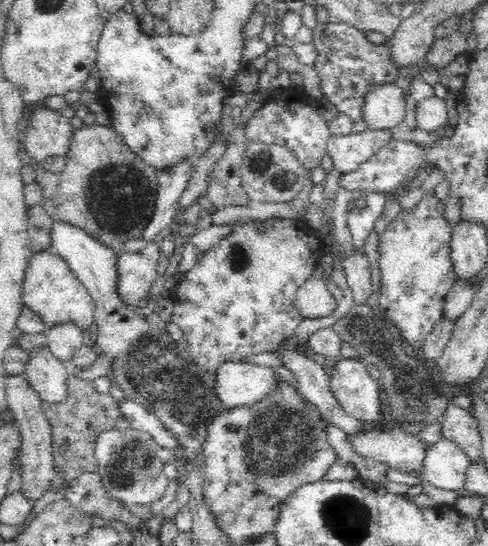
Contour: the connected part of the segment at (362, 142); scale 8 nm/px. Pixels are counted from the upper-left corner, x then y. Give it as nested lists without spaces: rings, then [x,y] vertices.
[[[372,130],[350,135],[332,135],[328,141],[329,158],[341,174],[357,171],[391,140],[391,130]]]

